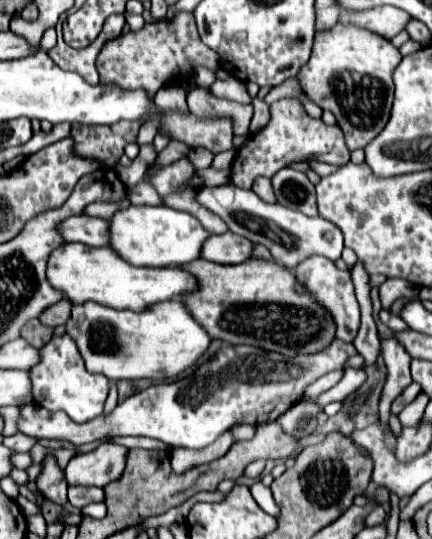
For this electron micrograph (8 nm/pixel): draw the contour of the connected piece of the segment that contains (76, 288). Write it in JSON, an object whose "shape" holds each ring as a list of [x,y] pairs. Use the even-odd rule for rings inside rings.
{"shape":[[[65,242],[51,252],[47,260],[47,280],[71,304],[97,302],[117,310],[145,310],[153,302],[163,302],[183,292],[197,290],[195,278],[179,268],[143,268],[131,266],[119,258],[111,248],[93,248],[81,242]]]}

